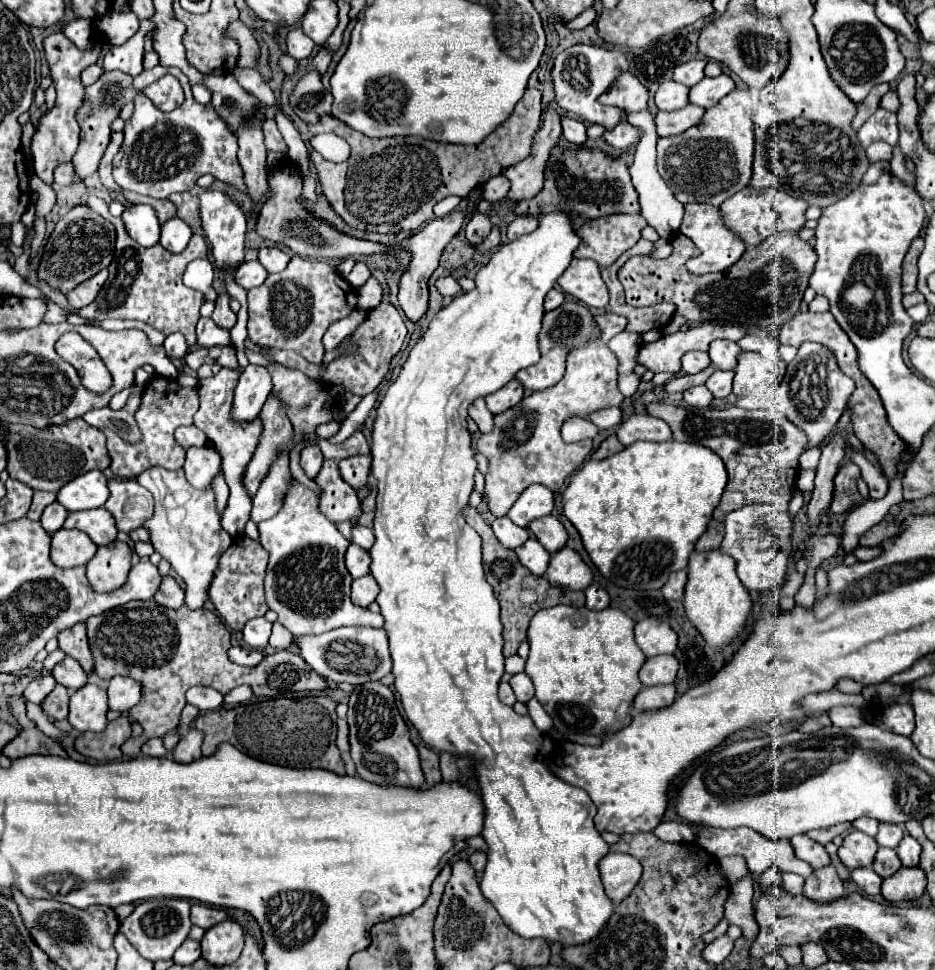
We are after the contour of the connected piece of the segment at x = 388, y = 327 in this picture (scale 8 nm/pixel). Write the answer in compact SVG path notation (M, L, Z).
M380 303L376 309L372 309L368 313L366 321L346 341L350 341L350 339L358 345L356 353L340 357L340 359L336 359L336 361L332 361L328 365L308 363L304 357L296 355L294 351L264 349L264 353L268 355L268 359L272 359L276 363L282 363L282 365L292 367L292 369L300 369L308 377L324 379L330 385L344 385L346 391L364 397L364 395L372 393L382 383L382 379L388 375L388 371L390 371L390 359L400 351L400 347L402 347L402 343L406 339L406 327L404 327L404 321L402 321L398 309L392 303Z

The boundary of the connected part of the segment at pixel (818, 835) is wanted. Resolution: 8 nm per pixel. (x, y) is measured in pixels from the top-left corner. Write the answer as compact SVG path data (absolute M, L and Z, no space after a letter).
M842 823L842 825L834 825L834 827L826 827L826 829L814 829L814 831L810 831L808 835L810 835L814 841L826 845L826 843L832 841L836 835L842 835L842 833L850 831L850 827L852 827L852 823Z

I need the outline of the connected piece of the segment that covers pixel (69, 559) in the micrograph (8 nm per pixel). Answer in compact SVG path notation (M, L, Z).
M58 529L52 535L52 561L58 567L86 565L96 555L94 541L80 529Z

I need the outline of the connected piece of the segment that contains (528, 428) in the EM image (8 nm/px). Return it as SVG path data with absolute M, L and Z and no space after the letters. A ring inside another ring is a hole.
M606 313L598 315L596 323L602 329L602 337L568 353L566 375L558 385L532 393L512 409L494 415L494 429L478 437L476 449L488 459L488 471L484 475L484 495L488 499L486 505L494 517L504 517L522 491L532 483L540 483L552 491L558 491L566 477L584 463L592 451L592 441L566 444L560 437L560 427L572 413L588 415L592 411L622 403L622 393L616 385L618 359L608 349L608 341L616 333L624 331L628 321L622 315Z

